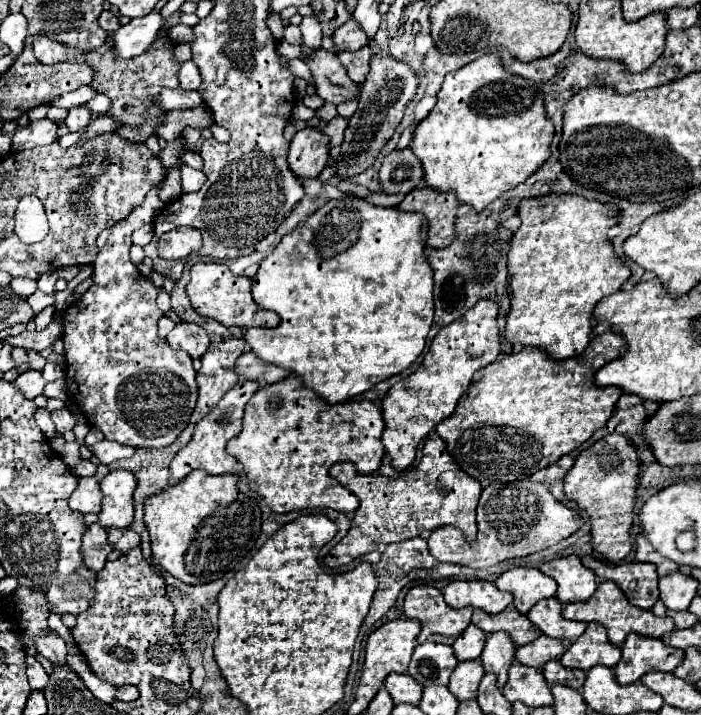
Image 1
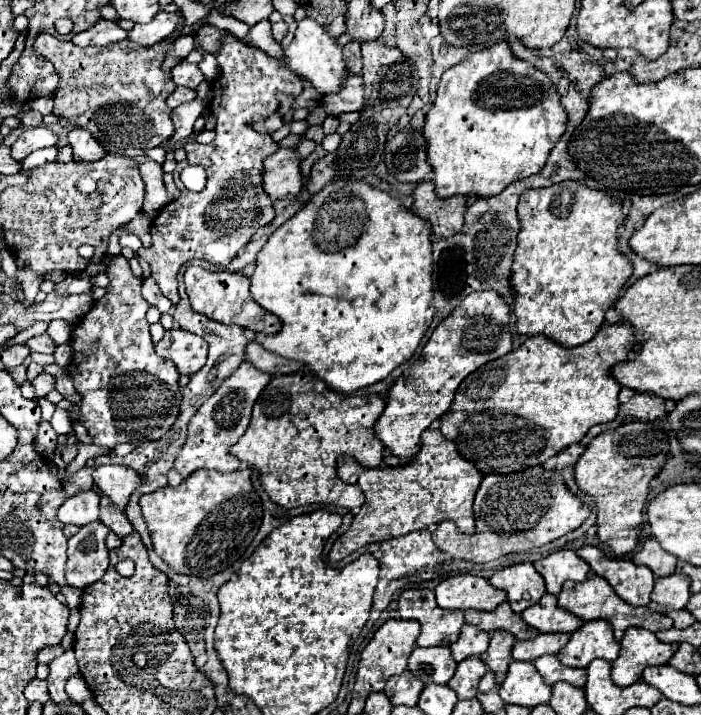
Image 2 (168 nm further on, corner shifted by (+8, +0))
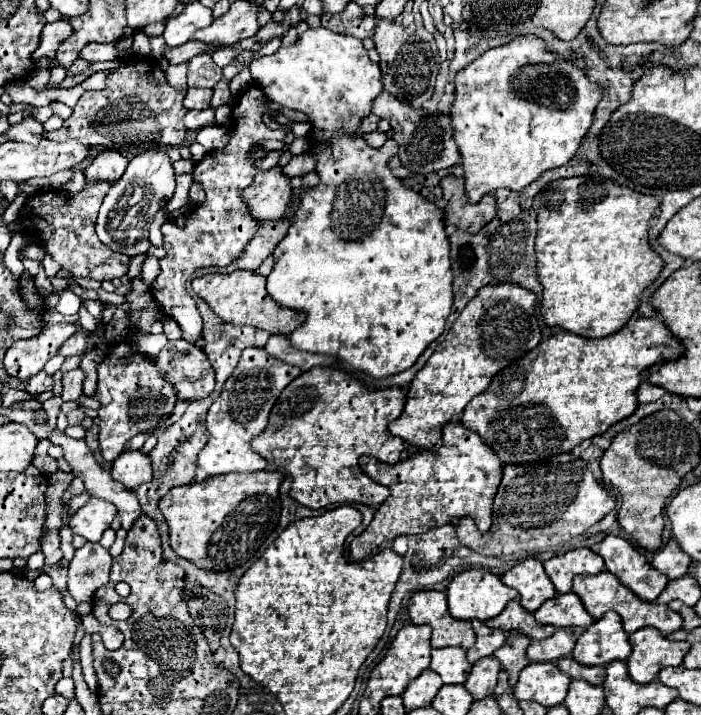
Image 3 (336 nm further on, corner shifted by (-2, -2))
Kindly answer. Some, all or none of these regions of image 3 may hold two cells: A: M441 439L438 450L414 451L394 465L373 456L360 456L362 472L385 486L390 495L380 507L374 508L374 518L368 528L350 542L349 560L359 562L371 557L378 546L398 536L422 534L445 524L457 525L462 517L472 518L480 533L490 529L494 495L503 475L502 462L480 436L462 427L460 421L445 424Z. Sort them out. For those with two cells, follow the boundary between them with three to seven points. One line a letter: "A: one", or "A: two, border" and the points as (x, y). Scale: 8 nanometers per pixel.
A: one

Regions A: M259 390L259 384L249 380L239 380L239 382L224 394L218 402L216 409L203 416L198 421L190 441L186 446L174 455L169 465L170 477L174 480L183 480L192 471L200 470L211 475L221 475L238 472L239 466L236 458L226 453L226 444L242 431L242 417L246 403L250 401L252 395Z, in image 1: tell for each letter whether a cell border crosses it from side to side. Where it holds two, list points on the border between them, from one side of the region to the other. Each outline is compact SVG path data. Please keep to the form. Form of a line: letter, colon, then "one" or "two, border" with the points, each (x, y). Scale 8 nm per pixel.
A: one

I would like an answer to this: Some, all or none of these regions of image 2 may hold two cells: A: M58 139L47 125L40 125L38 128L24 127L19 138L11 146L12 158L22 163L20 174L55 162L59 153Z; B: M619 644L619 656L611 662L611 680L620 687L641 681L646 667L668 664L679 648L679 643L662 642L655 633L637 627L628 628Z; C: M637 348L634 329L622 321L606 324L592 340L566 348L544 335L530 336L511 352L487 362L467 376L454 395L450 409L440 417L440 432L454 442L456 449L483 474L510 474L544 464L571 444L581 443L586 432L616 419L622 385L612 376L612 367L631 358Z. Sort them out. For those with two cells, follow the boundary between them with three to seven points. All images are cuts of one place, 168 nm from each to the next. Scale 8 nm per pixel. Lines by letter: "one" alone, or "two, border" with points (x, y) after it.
A: two, border (56, 147), (52, 145), (36, 149), (21, 162)
B: one
C: one

